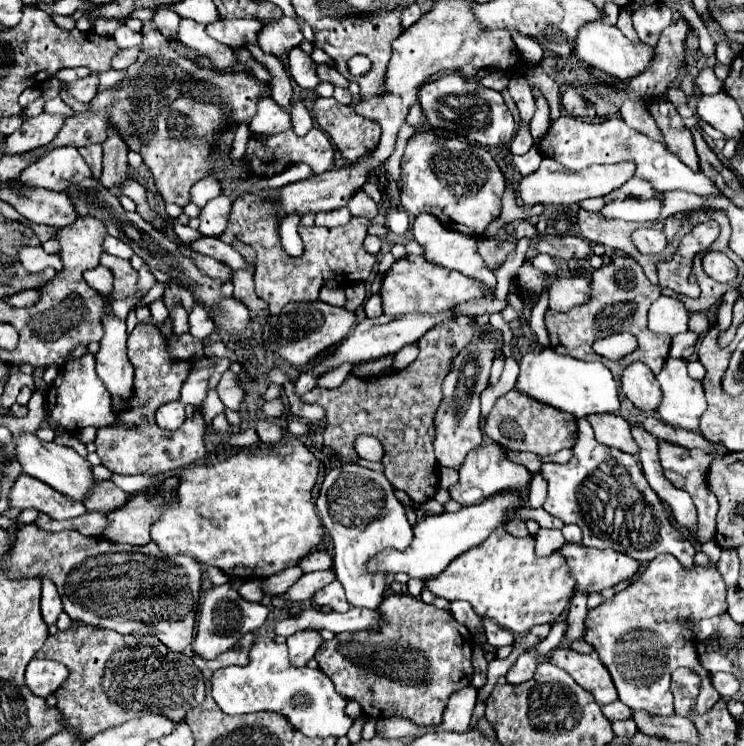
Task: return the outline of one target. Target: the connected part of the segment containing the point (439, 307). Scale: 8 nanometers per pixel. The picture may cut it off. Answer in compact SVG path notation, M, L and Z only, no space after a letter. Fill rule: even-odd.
M405 255L395 261L393 267L385 273L381 285L383 313L389 317L401 317L407 313L439 313L457 303L483 297L483 283L479 279L467 277L459 271L447 271L445 267L431 267L423 255Z

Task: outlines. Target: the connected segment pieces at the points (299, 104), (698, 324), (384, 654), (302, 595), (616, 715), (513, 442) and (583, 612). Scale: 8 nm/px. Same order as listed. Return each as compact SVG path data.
M295 101L295 103L293 103L293 107L291 107L291 117L293 117L293 131L295 131L299 137L303 137L303 135L307 135L307 133L311 131L311 127L313 127L313 117L311 117L311 113L305 109L303 101Z
M689 313L689 327L697 333L697 335L703 335L703 331L707 331L707 323L711 319L705 315L705 313Z
M389 593L379 605L379 613L383 617L381 629L343 633L335 635L331 641L325 641L315 655L319 669L333 681L335 691L339 691L339 695L345 699L357 701L367 717L405 717L415 725L439 725L449 697L459 689L471 685L473 635L465 625L457 623L449 611L435 609L433 605L423 603L419 597L409 597L409 593Z
M333 569L305 573L305 575L287 591L287 597L289 597L289 601L309 601L319 589L323 589L323 587L329 585L331 581L335 581L335 571L333 571Z
M613 701L613 703L609 703L609 705L603 705L601 711L603 711L603 715L605 715L609 721L629 719L629 717L631 717L631 709L629 709L625 703L621 703L621 701Z
M515 389L495 401L483 431L505 449L529 451L535 455L553 455L561 449L571 449L577 441L577 421L573 415L555 411L555 407L547 407L545 403L535 403L535 399L527 399Z
M577 591L571 599L569 605L569 631L567 631L567 641L573 639L583 639L583 623L587 617L587 595L583 591Z

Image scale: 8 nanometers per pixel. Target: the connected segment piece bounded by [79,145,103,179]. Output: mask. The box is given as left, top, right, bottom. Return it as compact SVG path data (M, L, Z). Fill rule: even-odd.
M87 145L87 147L81 147L79 153L81 153L81 157L87 161L87 165L91 167L95 179L99 179L99 173L101 173L101 157L103 157L101 145Z

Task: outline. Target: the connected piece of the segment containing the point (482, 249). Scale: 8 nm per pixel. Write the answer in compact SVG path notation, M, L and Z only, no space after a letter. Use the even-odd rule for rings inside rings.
M479 239L479 255L483 255L485 263L491 265L491 269L495 271L505 257L515 249L515 243L511 241L503 241L503 239Z

